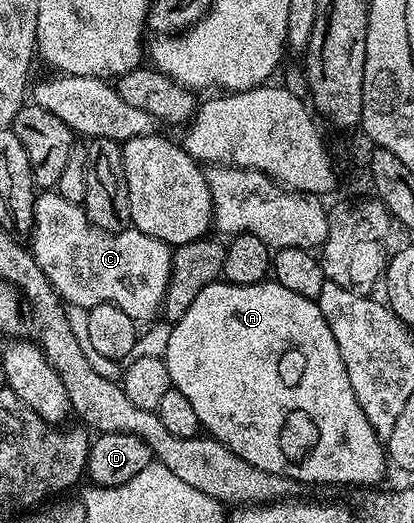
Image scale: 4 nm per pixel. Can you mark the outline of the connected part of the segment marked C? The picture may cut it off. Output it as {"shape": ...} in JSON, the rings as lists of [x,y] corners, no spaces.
{"shape":[[[44,191],[34,203],[31,241],[33,259],[38,267],[42,267],[46,279],[50,279],[60,300],[69,306],[77,305],[81,311],[87,311],[99,305],[117,305],[137,323],[151,322],[163,310],[166,287],[170,283],[173,246],[167,245],[162,239],[154,239],[154,235],[146,235],[131,227],[124,227],[119,231],[97,229],[90,223],[83,205],[62,199],[58,192]]]}

